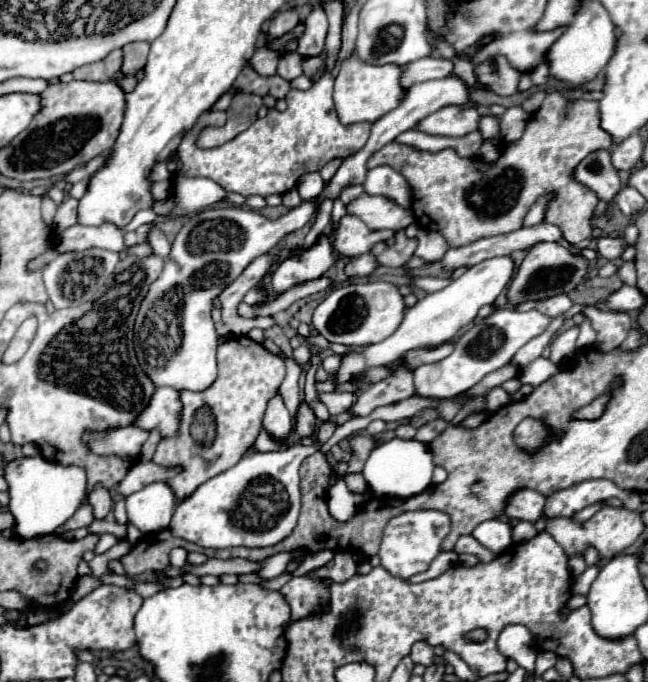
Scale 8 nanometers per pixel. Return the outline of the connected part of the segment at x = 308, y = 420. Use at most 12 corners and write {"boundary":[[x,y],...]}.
{"boundary":[[306,402],[296,414],[296,430],[286,444],[300,444],[302,436],[310,438],[316,418]]}

